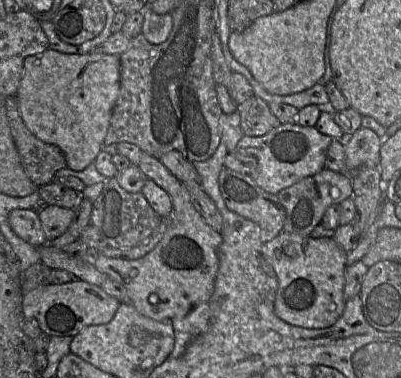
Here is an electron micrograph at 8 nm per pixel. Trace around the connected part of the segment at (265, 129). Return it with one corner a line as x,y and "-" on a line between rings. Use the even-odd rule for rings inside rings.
255,95
240,103
237,111
240,127
246,136
262,136
281,124
268,103

